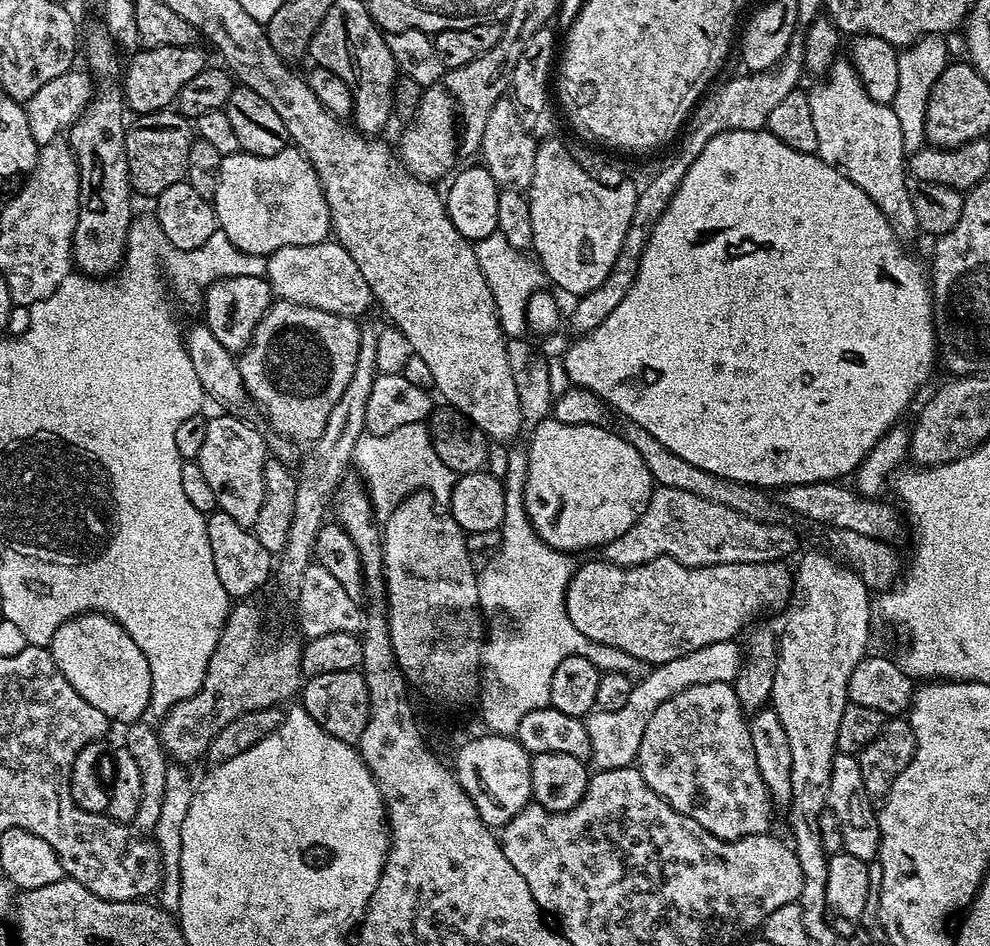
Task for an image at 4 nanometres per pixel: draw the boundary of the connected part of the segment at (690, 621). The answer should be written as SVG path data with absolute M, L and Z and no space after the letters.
M663 556L662 558L654 558L645 564L623 568L606 559L597 558L597 560L586 561L581 568L579 565L573 571L572 581L568 583L566 590L566 614L570 614L570 622L574 622L574 627L577 630L582 630L582 634L586 634L586 638L599 644L618 646L618 650L626 650L626 654L653 666L665 664L666 662L674 662L674 658L682 658L702 646L710 646L714 642L722 642L723 640L736 640L739 637L739 632L741 631L741 635L755 621L752 619L755 618L756 612L764 612L767 608L787 609L794 596L794 576L789 569L787 572L783 568L784 566L783 563L777 562L775 564L707 564L701 568L691 568L674 558Z

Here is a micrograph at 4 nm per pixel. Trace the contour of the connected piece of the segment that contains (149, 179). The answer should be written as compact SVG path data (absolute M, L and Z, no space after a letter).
M165 110L163 112L151 112L145 116L136 116L127 125L126 134L126 162L128 163L128 181L132 183L133 193L149 198L155 198L166 190L166 186L174 186L174 182L185 179L188 174L188 163L190 162L190 148L194 139L194 124L176 110Z

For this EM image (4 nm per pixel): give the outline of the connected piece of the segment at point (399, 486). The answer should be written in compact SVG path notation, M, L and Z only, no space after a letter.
M424 424L398 426L398 430L390 430L390 434L381 436L365 434L356 443L352 458L354 468L360 471L364 479L363 487L380 522L387 520L391 512L412 492L429 492L437 504L447 505L456 485L457 473L449 470L446 462L434 454L432 439Z

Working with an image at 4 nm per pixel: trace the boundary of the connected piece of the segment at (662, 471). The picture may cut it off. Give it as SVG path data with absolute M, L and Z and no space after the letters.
M621 419L619 423L618 431L620 436L626 442L630 442L630 446L634 446L634 450L638 450L638 454L642 454L642 462L646 462L653 481L659 487L686 490L686 494L698 494L698 498L706 498L710 502L730 506L730 510L738 510L755 520L772 522L777 519L777 505L773 501L772 505L764 497L767 495L763 491L757 490L748 484L739 484L736 480L724 480L718 474L710 474L706 470L686 462L686 458L678 458L678 454L674 454L669 448L662 446L662 442L658 442L658 438L654 438L654 434L650 434L650 430L642 430L642 426L638 426L638 422Z

